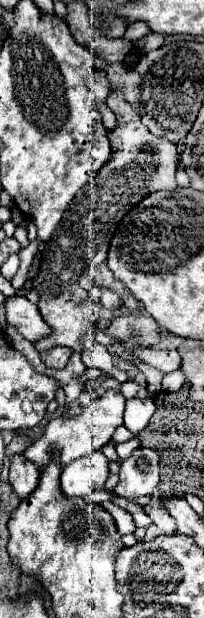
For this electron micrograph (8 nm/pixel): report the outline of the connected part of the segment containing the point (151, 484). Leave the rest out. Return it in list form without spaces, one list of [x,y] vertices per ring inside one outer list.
[[[138,447],[128,459],[120,465],[120,481],[114,489],[116,495],[126,499],[136,499],[152,495],[152,489],[158,485],[158,453],[148,447]]]

